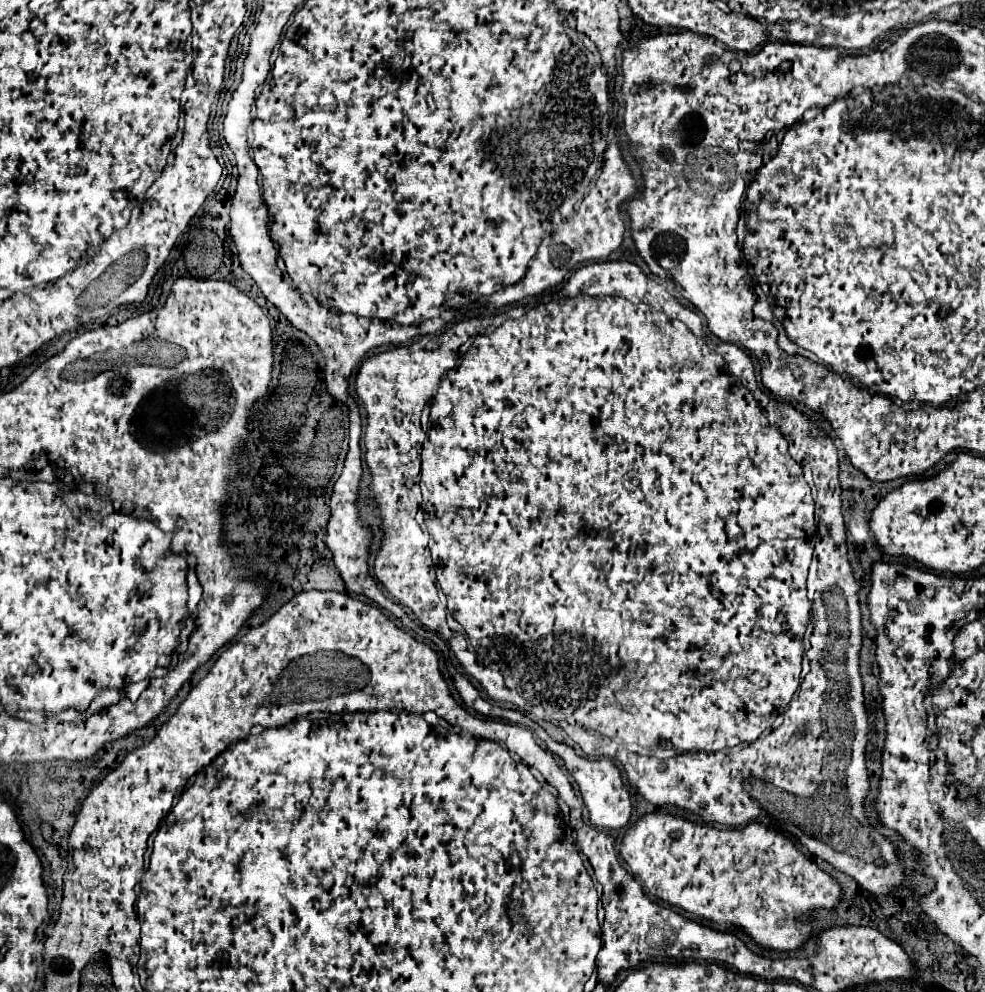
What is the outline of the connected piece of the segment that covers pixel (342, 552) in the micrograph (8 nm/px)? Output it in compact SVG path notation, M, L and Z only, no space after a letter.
M349 427L349 451L347 451L347 457L345 457L345 467L343 467L343 473L341 477L337 479L335 487L333 487L333 493L331 493L331 501L329 501L329 507L331 507L331 519L327 523L327 547L329 551L333 553L333 561L335 561L335 567L339 569L345 585L347 585L347 591L353 591L353 593L361 593L369 599L373 599L375 603L379 603L383 609L391 611L397 619L403 621L403 625L407 629L411 629L415 635L419 637L425 637L429 641L443 641L439 635L435 635L433 631L425 629L423 625L419 625L417 621L413 621L405 609L387 599L373 577L369 577L369 567L367 567L367 559L369 559L369 537L367 537L367 529L361 525L359 521L359 515L357 515L357 507L355 507L355 499L357 499L357 485L359 485L359 479L361 479L361 473L363 473L363 467L361 467L361 449L359 449L359 437L361 437L361 427Z

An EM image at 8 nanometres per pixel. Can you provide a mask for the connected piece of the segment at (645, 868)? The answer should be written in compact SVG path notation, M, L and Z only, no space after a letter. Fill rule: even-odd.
M649 813L625 833L619 854L649 897L663 899L701 919L713 921L717 927L741 927L759 945L781 953L797 951L811 933L807 921L799 917L805 917L811 909L837 907L841 897L839 885L805 857L789 837L757 821L743 829L715 829L669 813Z

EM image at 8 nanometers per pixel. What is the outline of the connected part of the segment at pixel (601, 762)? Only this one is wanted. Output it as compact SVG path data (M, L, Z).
M543 731L543 741L555 755L559 755L565 761L565 767L575 777L575 781L579 785L579 791L581 791L581 797L585 801L585 807L589 811L591 823L597 825L597 827L605 827L605 829L621 829L621 827L625 827L629 823L629 819L631 819L633 805L631 805L631 793L625 787L625 783L621 779L621 771L617 769L617 765L607 757L601 757L601 759L581 757L581 755L575 753L573 747L553 741L545 731Z

